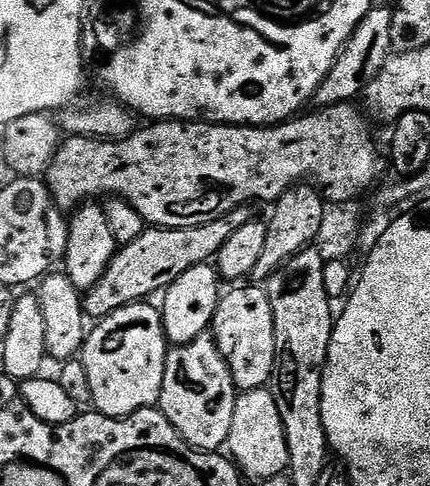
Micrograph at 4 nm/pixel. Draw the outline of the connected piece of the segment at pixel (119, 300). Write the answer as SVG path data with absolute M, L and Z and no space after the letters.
M249 205L236 207L222 219L198 227L146 229L138 239L124 244L118 250L107 273L99 277L99 285L84 292L86 316L93 321L106 319L111 313L115 313L115 309L125 307L128 303L148 300L153 297L149 295L156 296L164 292L165 288L170 287L178 277L187 273L187 269L216 260L219 249L227 245L227 237L231 237L235 229L243 229L243 225L254 222L253 210L254 208Z

